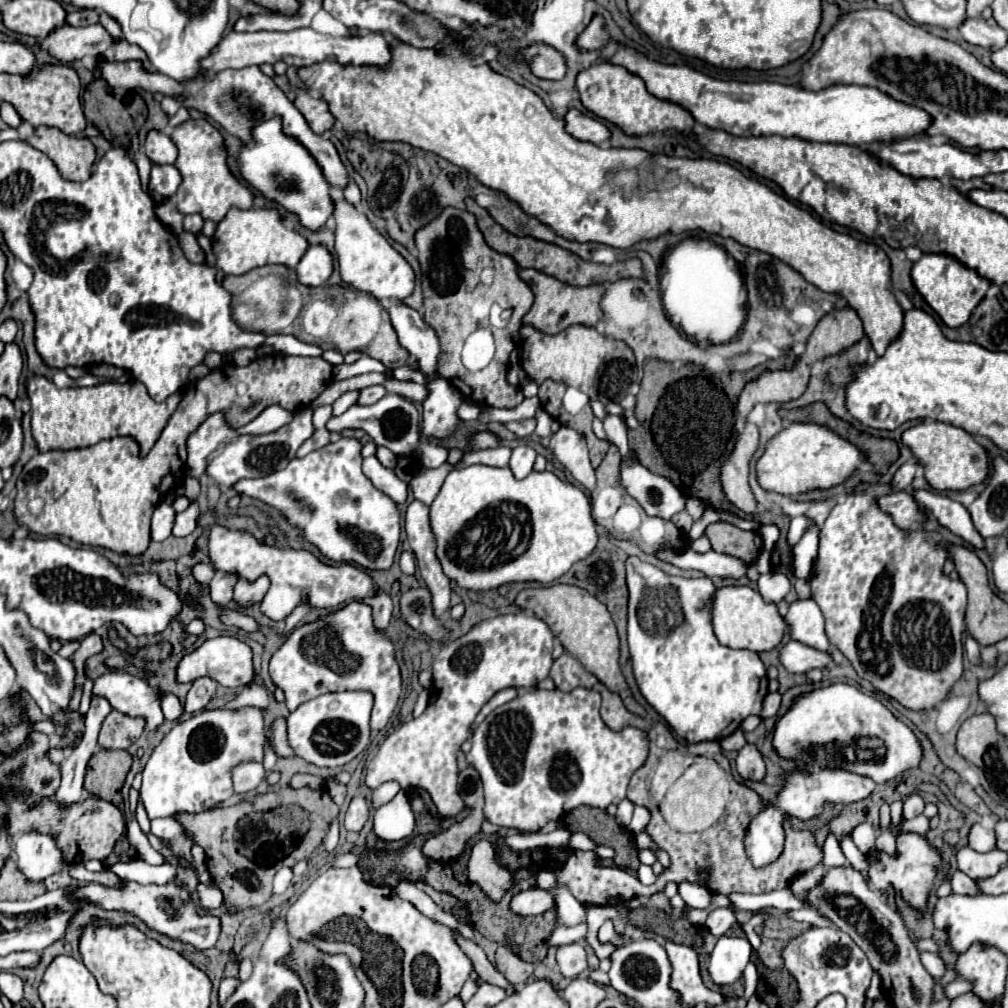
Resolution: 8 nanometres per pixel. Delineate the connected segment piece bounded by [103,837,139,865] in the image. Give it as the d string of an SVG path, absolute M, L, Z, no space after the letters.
M125 837L119 841L119 845L117 845L117 849L115 849L115 853L111 855L111 857L107 857L107 861L103 861L105 865L113 865L113 863L117 863L117 861L135 861L135 859L139 859L139 853L125 841Z

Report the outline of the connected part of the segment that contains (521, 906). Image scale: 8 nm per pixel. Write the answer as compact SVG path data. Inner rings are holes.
M527 889L513 897L511 909L517 915L539 915L553 905L553 897L543 889Z

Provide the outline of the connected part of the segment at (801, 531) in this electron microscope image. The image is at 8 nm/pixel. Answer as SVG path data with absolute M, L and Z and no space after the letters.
M797 515L791 519L791 529L789 529L789 545L797 545L801 541L801 537L805 535L805 531L813 525L813 521L807 515Z

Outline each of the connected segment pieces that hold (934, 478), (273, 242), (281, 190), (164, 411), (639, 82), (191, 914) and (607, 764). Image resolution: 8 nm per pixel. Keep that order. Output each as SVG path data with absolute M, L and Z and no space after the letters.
M923 421L903 433L903 443L921 459L925 465L925 479L937 491L967 489L989 479L989 455L985 447L959 427L941 421Z
M231 207L225 219L217 225L213 235L213 251L217 255L217 267L225 275L243 275L255 267L263 265L285 265L295 269L297 263L303 259L309 243L307 239L283 225L279 211L273 209L239 209Z
M269 119L253 129L253 143L245 143L239 155L243 179L267 199L277 201L287 211L297 213L301 225L317 231L325 225L327 217L333 213L333 199L329 195L329 185L315 159L307 153L299 141L283 135L281 121Z
M33 377L27 381L27 395L31 399L31 429L37 449L47 451L73 451L85 449L105 439L131 437L139 445L139 455L145 457L153 443L157 441L167 419L177 409L181 401L181 391L157 403L149 397L141 381L113 383L107 381L97 387L77 387L77 389L57 389L53 381L45 377Z
M595 63L577 77L577 91L585 109L595 113L597 117L621 127L627 135L649 135L649 133L663 133L663 131L691 131L695 119L683 107L653 97L643 79L631 75L625 67L611 65L611 63Z
M173 881L169 885L157 887L157 885L139 885L139 883L129 883L127 889L117 891L117 889L107 889L101 885L91 885L83 883L81 887L73 887L73 899L83 899L87 897L89 901L105 907L105 909L125 909L139 919L143 919L149 927L169 935L171 939L181 939L185 943L191 943L197 949L211 949L217 943L219 937L219 919L211 915L201 915L197 913L197 907L189 901L187 889L177 887Z
M577 687L569 693L559 691L559 689L551 689L551 691L547 691L547 689L525 689L525 693L519 693L517 699L497 707L491 715L487 715L483 719L483 723L473 733L475 737L471 737L473 747L467 753L467 761L479 771L481 781L483 781L483 789L485 789L485 809L483 811L485 811L487 821L491 821L495 825L501 825L501 827L519 829L523 835L531 835L531 833L537 833L547 821L557 821L557 819L561 819L561 815L573 811L579 805L607 809L611 803L617 805L621 799L625 799L627 785L629 785L629 779L631 779L633 771L637 767L641 767L645 757L647 757L647 735L641 729L635 729L635 727L627 727L623 731L611 731L599 715L599 703L601 703L601 695L597 691L591 691L591 689L585 689L585 687Z

